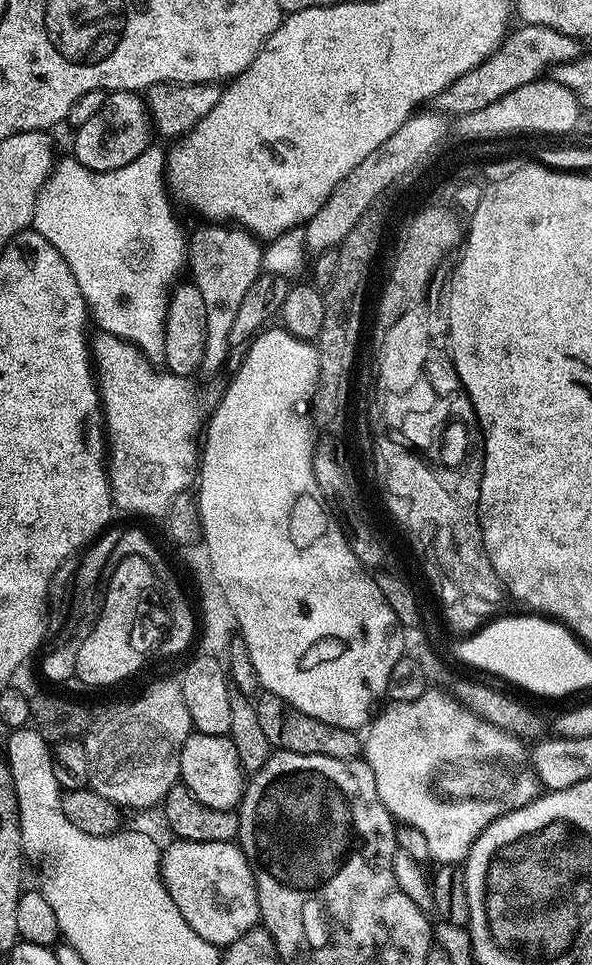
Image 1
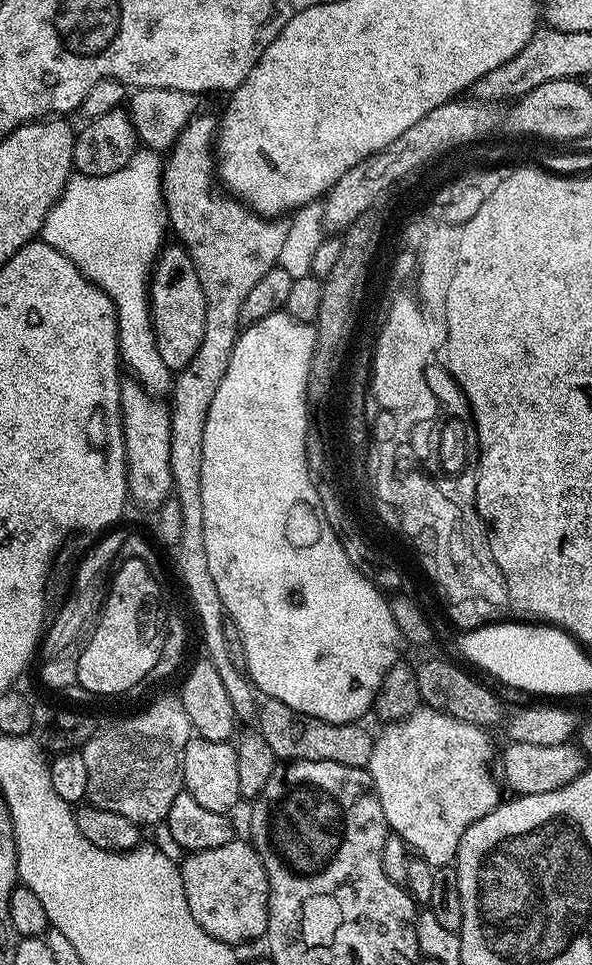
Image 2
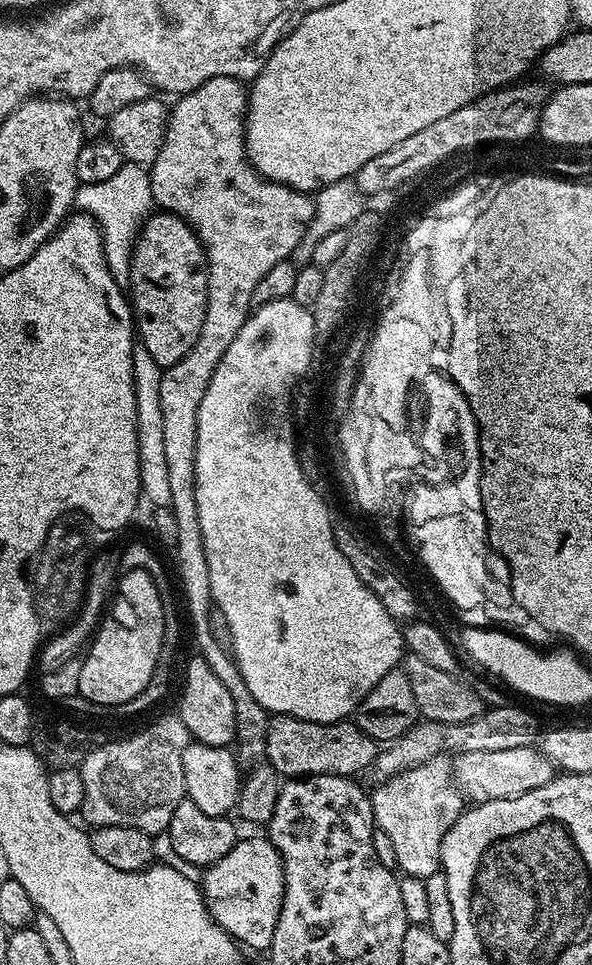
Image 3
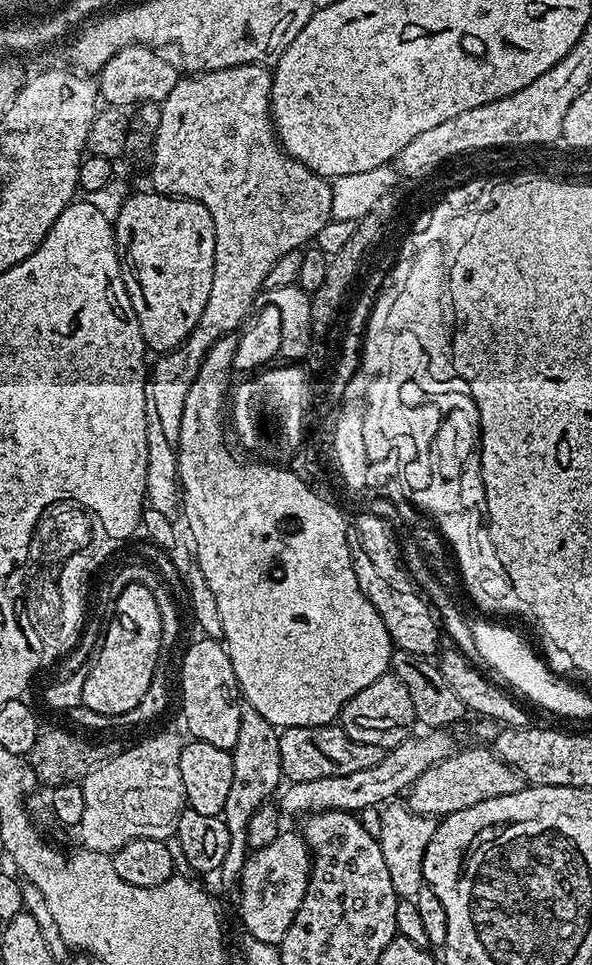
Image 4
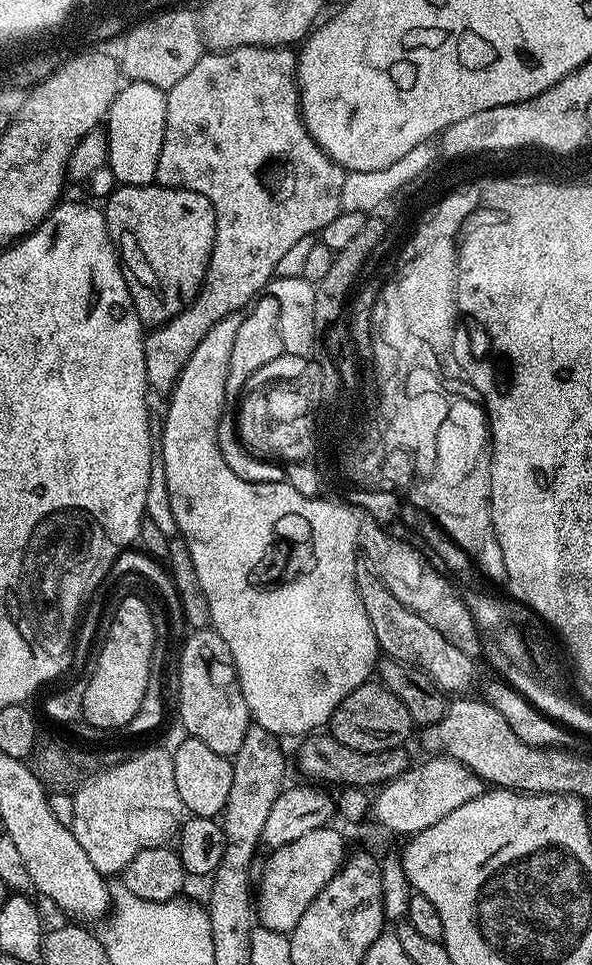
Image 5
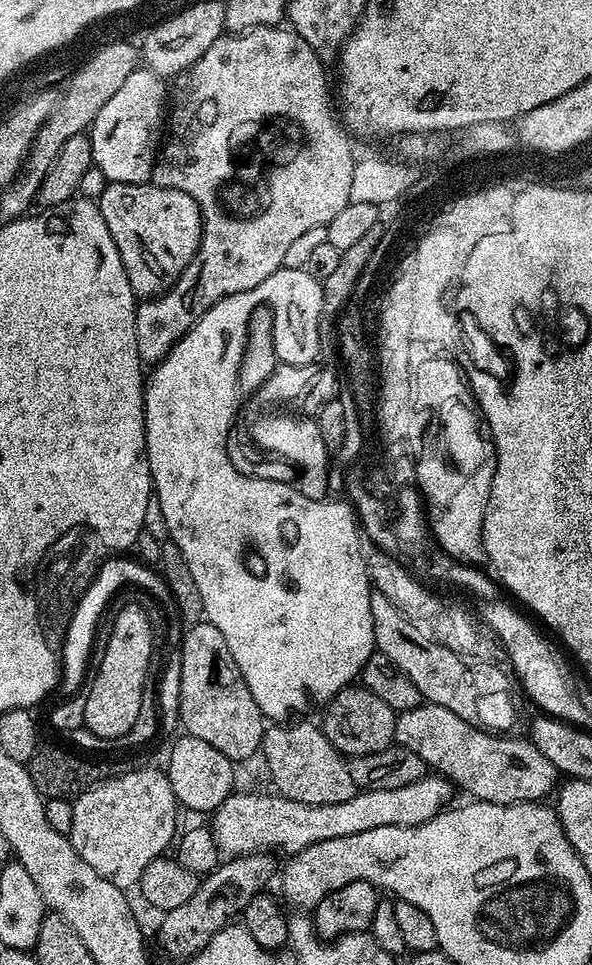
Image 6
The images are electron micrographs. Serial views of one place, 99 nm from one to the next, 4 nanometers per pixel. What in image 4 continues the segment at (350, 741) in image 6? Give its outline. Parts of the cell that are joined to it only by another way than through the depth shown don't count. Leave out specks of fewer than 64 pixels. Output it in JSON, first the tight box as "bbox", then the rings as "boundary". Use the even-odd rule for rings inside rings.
{"bbox":[338,672,417,750],"boundary":[[[391,672],[384,673],[375,679],[370,686],[360,690],[343,707],[338,722],[345,734],[356,742],[369,743],[385,750],[400,745],[412,734],[413,725],[417,723],[414,714],[414,702],[402,680]]]}

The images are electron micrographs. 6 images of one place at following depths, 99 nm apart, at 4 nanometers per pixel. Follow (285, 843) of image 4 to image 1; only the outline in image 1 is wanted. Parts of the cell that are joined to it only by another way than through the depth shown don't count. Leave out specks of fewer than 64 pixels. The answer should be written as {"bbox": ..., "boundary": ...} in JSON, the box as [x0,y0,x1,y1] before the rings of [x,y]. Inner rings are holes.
{"bbox":[160,838,261,946],"boundary":[[[179,838],[171,842],[173,844],[165,847],[160,857],[160,877],[164,879],[170,898],[174,898],[174,906],[178,906],[178,914],[190,922],[190,930],[194,930],[194,934],[206,938],[206,942],[211,944],[227,946],[261,923],[254,874],[239,843],[190,842]]]}

